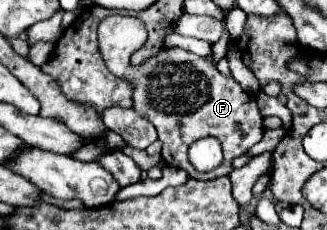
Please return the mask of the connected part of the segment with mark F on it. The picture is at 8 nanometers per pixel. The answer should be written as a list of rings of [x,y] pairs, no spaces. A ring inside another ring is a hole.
[[[99,35],[99,47],[105,65],[113,71],[113,75],[133,85],[133,109],[155,125],[159,141],[163,143],[161,157],[165,165],[185,169],[193,179],[215,179],[229,175],[233,171],[231,161],[261,141],[265,129],[255,95],[251,97],[251,93],[245,93],[231,75],[225,77],[219,73],[217,63],[213,63],[213,55],[199,57],[181,47],[169,47],[149,57],[141,65],[131,65],[121,61],[121,47],[117,45],[121,45],[121,39],[117,41],[113,35]],[[207,135],[213,135],[221,141],[225,159],[217,169],[209,173],[197,173],[187,159],[187,147],[195,139]]]

